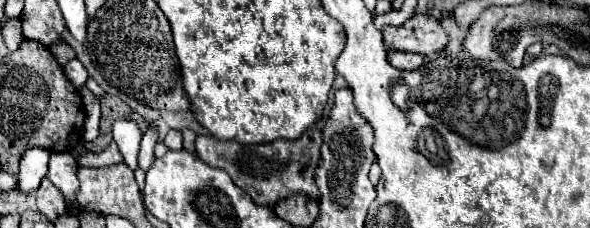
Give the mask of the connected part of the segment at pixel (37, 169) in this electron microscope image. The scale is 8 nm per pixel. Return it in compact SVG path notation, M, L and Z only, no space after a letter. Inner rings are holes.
M27 150L21 156L19 164L19 174L17 174L17 190L23 194L31 194L39 188L39 182L47 174L47 162L49 162L49 152L47 150Z

